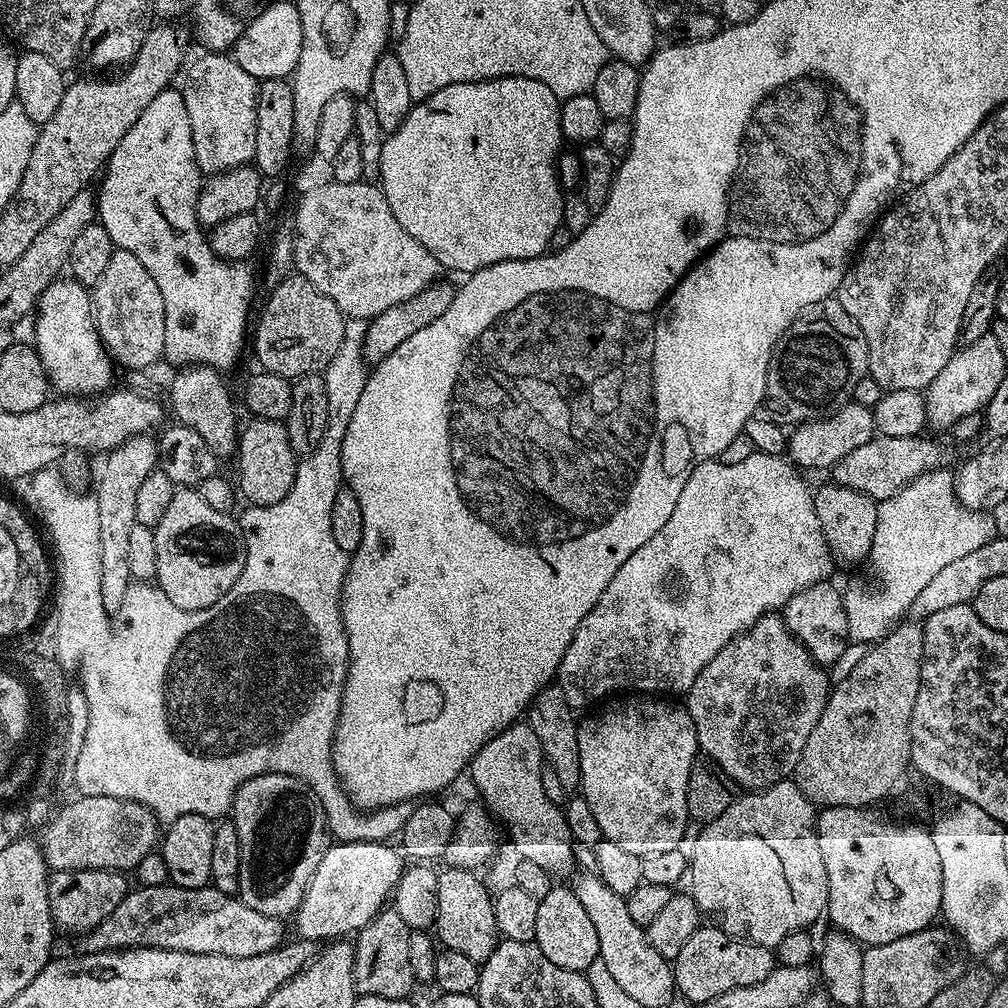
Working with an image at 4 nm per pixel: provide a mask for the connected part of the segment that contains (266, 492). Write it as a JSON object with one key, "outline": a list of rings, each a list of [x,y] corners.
{"outline":[[[249,419],[249,424],[239,429],[238,432],[238,461],[240,460],[240,484],[238,480],[238,492],[241,497],[248,499],[251,507],[274,506],[274,502],[282,502],[286,494],[290,494],[290,486],[294,486],[294,474],[298,457],[292,451],[288,441],[288,429],[278,420]]]}

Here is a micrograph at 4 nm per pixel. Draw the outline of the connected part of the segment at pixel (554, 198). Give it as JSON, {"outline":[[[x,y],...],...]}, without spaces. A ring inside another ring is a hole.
{"outline":[[[500,76],[496,80],[483,80],[482,82],[458,82],[450,86],[442,86],[430,98],[413,103],[410,114],[406,114],[406,122],[398,126],[385,139],[382,146],[382,158],[380,159],[379,187],[384,189],[386,202],[390,202],[390,210],[394,210],[394,218],[410,238],[422,242],[430,254],[439,262],[441,269],[452,272],[464,272],[471,274],[494,266],[498,262],[507,260],[529,260],[535,256],[543,256],[548,252],[548,243],[558,230],[564,218],[565,193],[560,192],[560,180],[556,177],[556,155],[560,152],[562,137],[560,135],[560,105],[561,101],[550,90],[550,86],[538,82],[534,78],[522,78],[521,76]]]}

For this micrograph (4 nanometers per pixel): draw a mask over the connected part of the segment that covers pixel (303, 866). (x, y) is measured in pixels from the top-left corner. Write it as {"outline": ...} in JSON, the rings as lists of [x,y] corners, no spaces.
{"outline":[[[258,774],[236,791],[230,822],[238,834],[240,847],[240,900],[246,902],[250,910],[258,910],[258,914],[291,917],[306,894],[306,886],[310,886],[310,878],[314,878],[314,870],[318,870],[318,862],[322,862],[330,846],[328,819],[318,798],[306,784],[290,774]]]}

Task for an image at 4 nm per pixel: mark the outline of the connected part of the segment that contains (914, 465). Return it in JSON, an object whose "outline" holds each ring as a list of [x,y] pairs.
{"outline":[[[879,434],[870,438],[858,450],[850,450],[846,458],[842,458],[830,469],[831,483],[841,484],[850,490],[858,490],[877,502],[898,494],[911,480],[923,476],[925,472],[933,472],[935,468],[945,467],[949,462],[948,452],[940,444],[932,440],[924,440],[923,435],[910,438],[890,438]]]}

